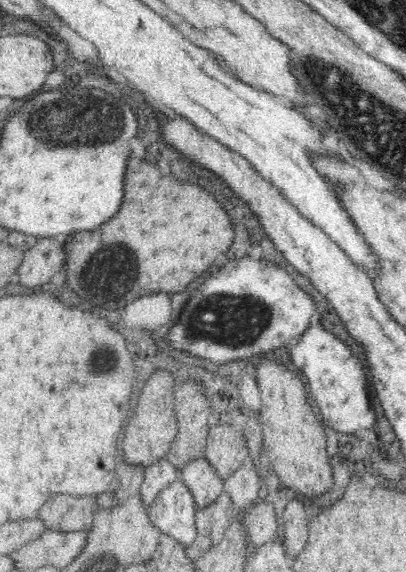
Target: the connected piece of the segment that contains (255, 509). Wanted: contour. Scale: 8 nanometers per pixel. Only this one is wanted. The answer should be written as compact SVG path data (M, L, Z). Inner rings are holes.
M255 502L244 511L242 521L248 532L248 539L254 546L259 547L272 540L277 540L276 513L272 504L268 502Z

